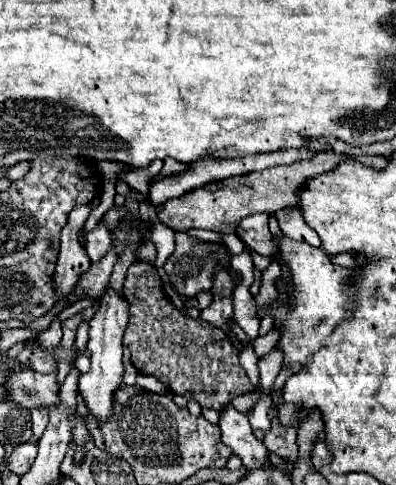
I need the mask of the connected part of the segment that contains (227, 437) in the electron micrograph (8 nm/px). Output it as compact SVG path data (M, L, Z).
M228 404L220 412L220 430L222 430L222 442L232 448L236 456L242 458L244 468L262 468L266 460L266 446L262 440L258 440L252 432L252 426L248 422L248 414L238 412L232 404Z

